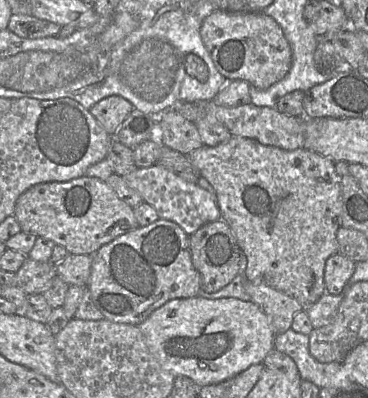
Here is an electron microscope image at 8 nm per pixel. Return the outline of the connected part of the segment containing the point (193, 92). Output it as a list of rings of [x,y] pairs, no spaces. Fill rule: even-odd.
[[[210,54],[209,59],[209,62],[204,61],[209,71],[208,79],[205,82],[200,82],[186,74],[181,84],[179,101],[213,101],[220,90],[229,85],[229,81],[234,81],[228,80],[217,70]]]

